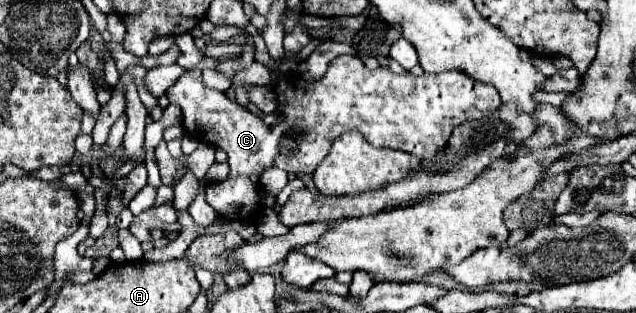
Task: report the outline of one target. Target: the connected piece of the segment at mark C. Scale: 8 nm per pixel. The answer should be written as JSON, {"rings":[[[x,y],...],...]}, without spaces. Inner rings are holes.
{"rings":[[[356,56],[334,58],[326,74],[314,82],[300,78],[298,72],[286,72],[282,76],[274,88],[278,110],[276,122],[270,126],[240,104],[228,100],[224,92],[206,88],[200,68],[186,70],[166,92],[170,102],[182,108],[186,134],[210,142],[228,154],[228,164],[232,166],[228,180],[208,182],[206,186],[206,202],[224,218],[256,222],[260,216],[258,176],[270,166],[286,172],[312,174],[328,154],[332,140],[344,132],[356,130],[374,146],[432,158],[446,146],[454,126],[482,118],[502,104],[498,90],[458,70],[422,76],[414,76],[412,72],[394,74],[388,66],[370,70]]]}

